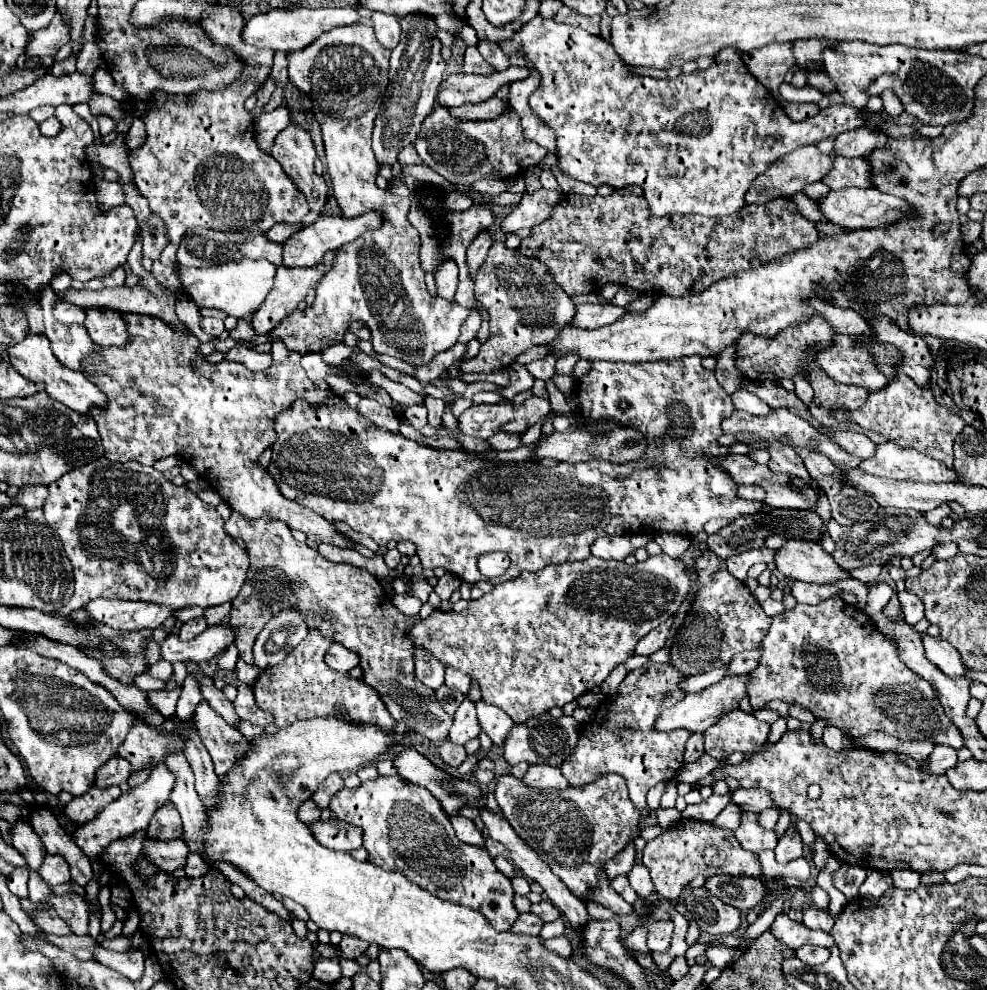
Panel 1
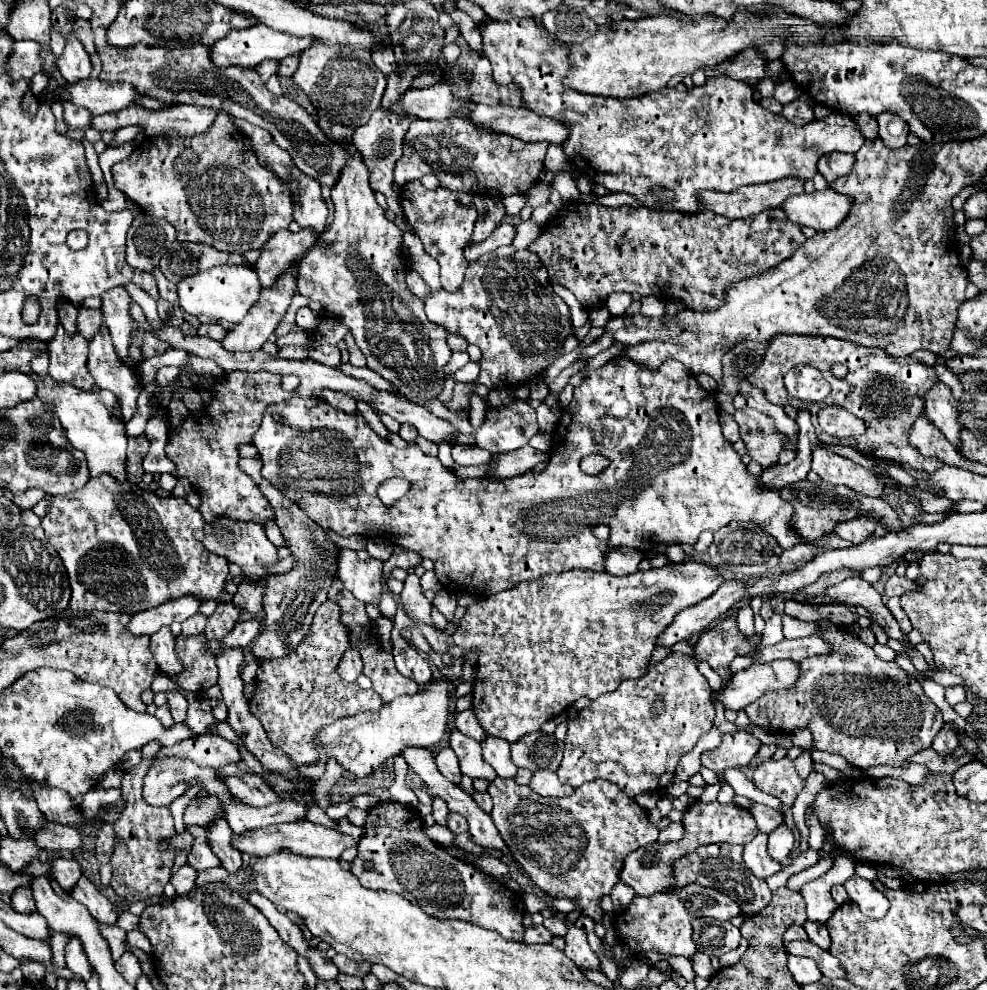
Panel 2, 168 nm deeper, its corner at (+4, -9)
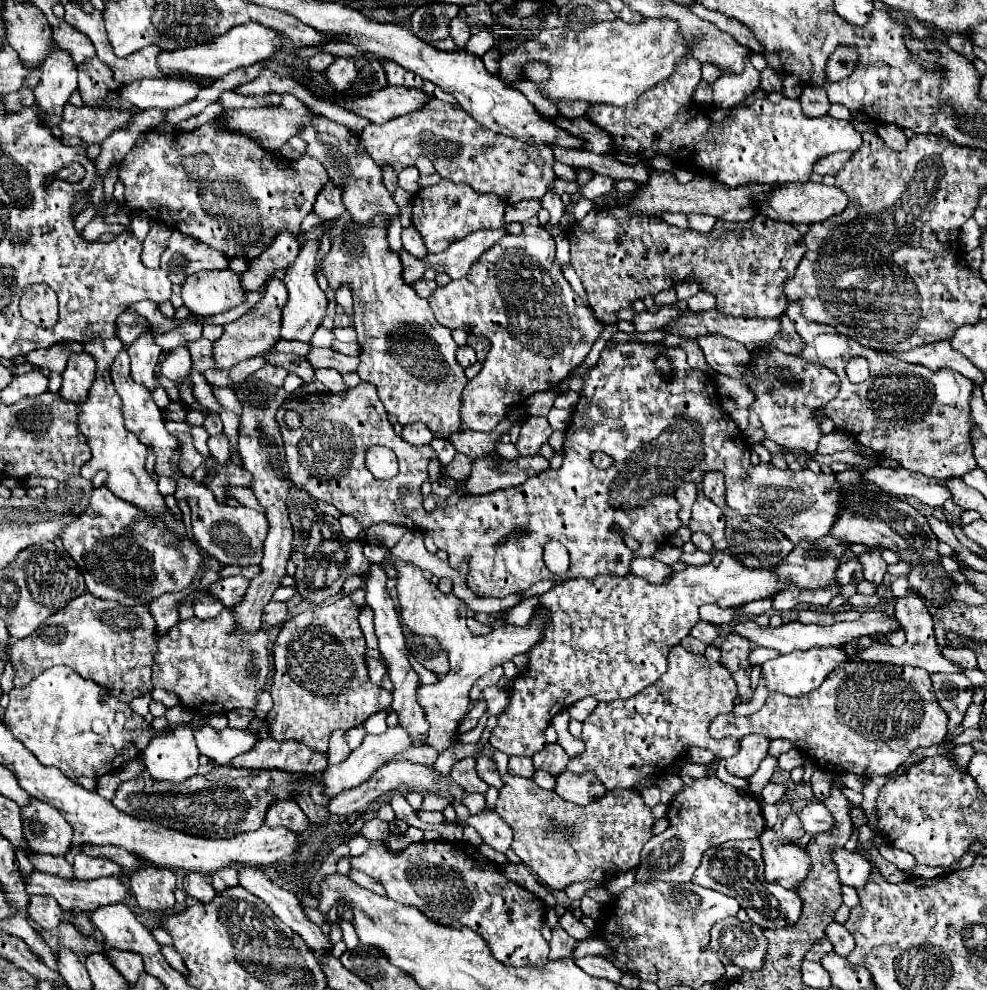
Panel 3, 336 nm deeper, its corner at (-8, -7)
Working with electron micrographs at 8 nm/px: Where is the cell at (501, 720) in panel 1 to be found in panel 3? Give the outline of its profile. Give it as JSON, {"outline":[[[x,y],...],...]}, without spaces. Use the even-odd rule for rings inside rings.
{"outline":[[[511,756],[511,758],[509,758],[509,772],[515,774],[515,776],[531,778],[531,774],[535,772],[535,768],[533,768],[531,758],[525,758],[525,756]]]}

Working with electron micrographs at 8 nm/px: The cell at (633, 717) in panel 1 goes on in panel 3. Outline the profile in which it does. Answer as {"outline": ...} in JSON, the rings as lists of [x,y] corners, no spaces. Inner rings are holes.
{"outline":[[[679,644],[673,648],[673,654],[669,654],[667,672],[653,686],[647,686],[641,694],[635,694],[629,700],[613,700],[613,702],[597,704],[591,716],[583,722],[581,738],[585,740],[585,752],[579,754],[577,758],[571,758],[567,770],[575,774],[593,772],[607,790],[615,790],[615,788],[637,788],[641,780],[653,778],[659,772],[665,772],[667,766],[673,764],[675,760],[681,760],[681,756],[685,756],[693,746],[707,748],[717,758],[729,758],[737,754],[739,740],[737,738],[715,740],[709,736],[707,730],[715,716],[729,714],[733,710],[735,698],[737,698],[737,688],[725,666],[721,666],[719,662],[709,662],[701,654],[687,652]]]}

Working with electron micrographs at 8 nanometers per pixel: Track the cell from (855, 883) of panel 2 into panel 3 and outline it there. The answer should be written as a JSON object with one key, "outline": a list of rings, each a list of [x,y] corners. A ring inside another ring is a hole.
{"outline":[[[841,848],[841,850],[833,850],[833,860],[837,864],[839,882],[843,886],[851,886],[857,890],[857,888],[867,884],[871,864],[863,856],[859,856],[857,852],[847,852]]]}

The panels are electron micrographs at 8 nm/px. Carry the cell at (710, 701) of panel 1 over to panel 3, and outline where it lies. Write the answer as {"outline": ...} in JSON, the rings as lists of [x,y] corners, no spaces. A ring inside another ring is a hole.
{"outline":[[[811,648],[807,652],[791,652],[783,654],[775,660],[767,660],[761,666],[767,666],[767,670],[761,670],[761,676],[767,680],[767,690],[769,692],[781,692],[787,696],[803,696],[809,694],[811,690],[819,688],[825,676],[837,668],[837,664],[849,660],[841,648]]]}

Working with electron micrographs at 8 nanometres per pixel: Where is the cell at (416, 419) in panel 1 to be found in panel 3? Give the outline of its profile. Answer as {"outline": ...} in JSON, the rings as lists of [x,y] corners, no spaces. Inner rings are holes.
{"outline":[[[415,422],[415,424],[403,426],[401,438],[413,446],[423,446],[423,444],[429,444],[433,440],[433,432],[423,422]]]}

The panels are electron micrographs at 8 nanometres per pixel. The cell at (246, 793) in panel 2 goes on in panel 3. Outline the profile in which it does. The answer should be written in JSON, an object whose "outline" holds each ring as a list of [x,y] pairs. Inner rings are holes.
{"outline":[[[287,798],[287,800],[277,800],[269,806],[265,824],[267,826],[287,826],[291,830],[305,832],[309,828],[309,818],[305,816],[305,812],[299,808],[299,804],[293,798]]]}

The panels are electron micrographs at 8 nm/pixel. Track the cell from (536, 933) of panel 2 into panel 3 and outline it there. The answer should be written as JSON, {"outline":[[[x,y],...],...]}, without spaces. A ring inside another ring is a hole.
{"outline":[[[555,926],[553,928],[553,936],[551,936],[551,954],[549,954],[549,960],[557,960],[557,958],[565,958],[565,956],[571,956],[571,950],[575,948],[577,940],[571,938],[561,926]]]}

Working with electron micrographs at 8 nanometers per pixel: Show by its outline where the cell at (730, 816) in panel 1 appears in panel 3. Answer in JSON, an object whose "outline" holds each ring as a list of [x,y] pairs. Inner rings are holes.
{"outline":[[[717,760],[707,764],[707,768],[709,778],[701,778],[691,786],[685,786],[669,804],[669,828],[663,834],[653,836],[641,850],[641,864],[635,874],[639,884],[689,882],[707,848],[719,846],[727,840],[759,838],[765,830],[759,802],[747,790],[737,790],[731,784],[721,782],[715,776]]]}

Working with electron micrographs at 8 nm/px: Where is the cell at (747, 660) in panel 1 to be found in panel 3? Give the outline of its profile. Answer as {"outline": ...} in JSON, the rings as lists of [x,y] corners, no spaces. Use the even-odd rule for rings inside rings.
{"outline":[[[907,594],[903,598],[897,598],[895,600],[895,618],[897,622],[901,624],[901,628],[905,630],[907,634],[907,642],[901,646],[901,648],[895,648],[892,645],[881,644],[877,640],[873,640],[873,643],[867,648],[861,648],[861,646],[855,646],[853,652],[857,658],[861,660],[873,660],[873,662],[889,662],[889,664],[899,664],[899,666],[921,666],[923,670],[929,670],[929,674],[933,672],[959,672],[961,668],[949,660],[945,660],[939,652],[939,646],[935,642],[935,636],[933,636],[933,622],[931,622],[931,614],[925,610],[925,604],[921,600],[921,596],[917,594]]]}

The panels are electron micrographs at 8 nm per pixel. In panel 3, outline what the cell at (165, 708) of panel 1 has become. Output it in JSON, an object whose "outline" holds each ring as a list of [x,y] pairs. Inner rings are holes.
{"outline":[[[83,592],[81,598],[75,598],[65,606],[65,610],[53,614],[37,634],[13,642],[9,660],[15,670],[15,686],[27,684],[51,666],[65,664],[85,678],[107,684],[123,702],[131,702],[133,698],[149,692],[155,652],[155,620],[147,606],[121,606],[119,602],[97,600],[93,594]]]}

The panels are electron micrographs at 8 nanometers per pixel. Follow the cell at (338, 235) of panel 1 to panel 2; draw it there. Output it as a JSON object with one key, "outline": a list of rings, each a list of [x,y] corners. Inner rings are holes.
{"outline":[[[309,230],[301,232],[275,232],[273,238],[267,240],[267,244],[261,248],[259,260],[253,264],[253,270],[257,272],[261,280],[261,288],[269,288],[281,272],[289,268],[289,264],[301,254],[307,252],[313,244],[317,244],[317,238]]]}

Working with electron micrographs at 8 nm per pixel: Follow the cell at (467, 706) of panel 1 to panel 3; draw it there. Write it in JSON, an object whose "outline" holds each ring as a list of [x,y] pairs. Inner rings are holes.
{"outline":[[[479,754],[479,756],[475,758],[475,766],[477,766],[477,774],[479,774],[479,778],[481,778],[483,782],[487,782],[487,784],[491,784],[491,786],[497,786],[497,788],[503,786],[501,778],[499,778],[493,762],[491,762],[491,758]]]}

